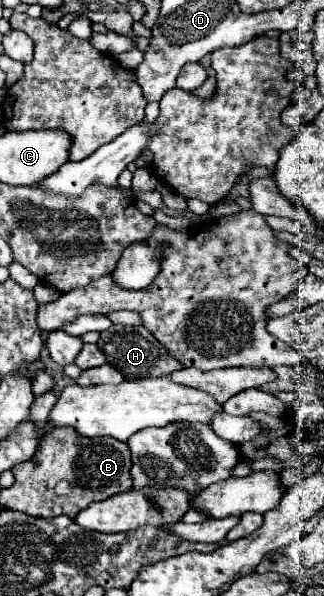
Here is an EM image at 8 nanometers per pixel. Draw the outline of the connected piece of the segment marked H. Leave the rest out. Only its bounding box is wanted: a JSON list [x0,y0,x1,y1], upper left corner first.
[97,325,183,379]

